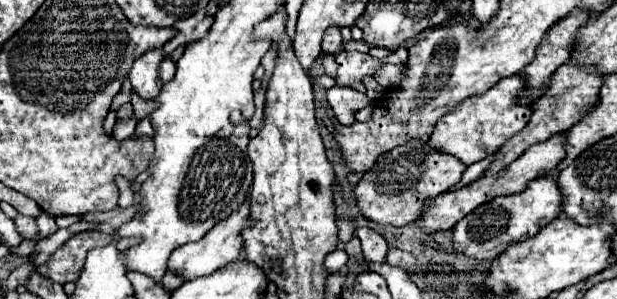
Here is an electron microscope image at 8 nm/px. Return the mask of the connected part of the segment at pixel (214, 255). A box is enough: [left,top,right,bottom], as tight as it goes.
[169,201,249,281]

